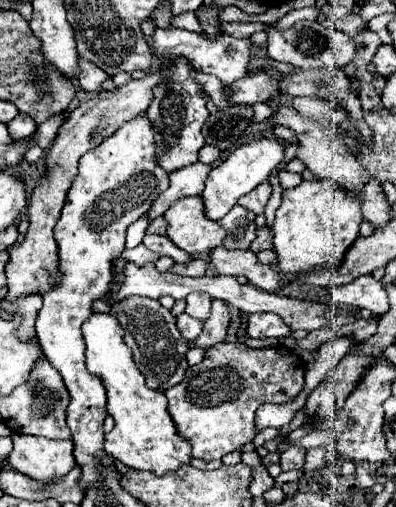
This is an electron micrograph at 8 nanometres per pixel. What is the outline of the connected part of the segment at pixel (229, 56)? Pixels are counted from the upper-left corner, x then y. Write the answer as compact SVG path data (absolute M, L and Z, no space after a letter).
M155 29L155 37L153 37L153 47L155 47L155 55L185 55L187 59L193 61L195 67L199 67L203 73L215 75L217 79L221 79L221 83L225 87L229 87L229 83L243 79L245 75L249 75L249 63L251 63L251 39L237 39L231 35L217 35L215 39L207 39L207 35L203 33L193 33L193 31L185 31L185 29Z

